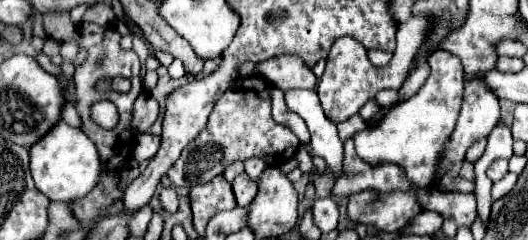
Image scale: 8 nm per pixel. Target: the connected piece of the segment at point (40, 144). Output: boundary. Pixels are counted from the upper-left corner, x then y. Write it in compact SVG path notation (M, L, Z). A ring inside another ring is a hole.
M67 123L55 125L41 141L37 141L31 149L31 173L37 189L47 195L51 201L65 201L73 203L75 199L83 199L89 191L99 185L101 177L101 163L99 153L95 151L95 143L75 127Z

